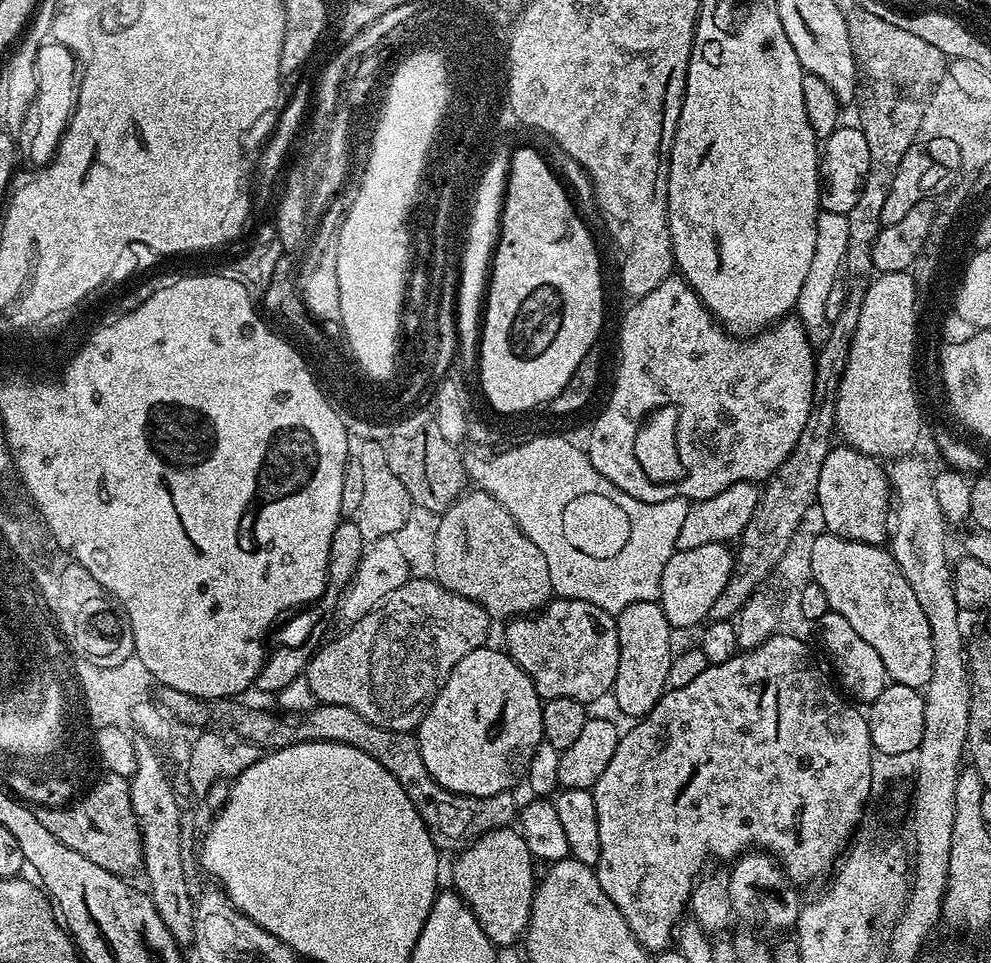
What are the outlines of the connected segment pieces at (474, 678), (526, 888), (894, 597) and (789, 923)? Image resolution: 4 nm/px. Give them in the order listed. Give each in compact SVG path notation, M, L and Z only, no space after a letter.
M492 647L470 650L470 654L462 657L458 666L450 670L418 729L422 762L426 762L426 770L430 770L432 777L446 786L446 790L463 796L489 796L515 789L515 784L519 780L521 783L527 773L534 750L544 739L544 705L534 682L508 657L507 652Z
M515 827L495 828L484 832L471 841L472 845L461 847L455 853L456 861L452 864L452 884L456 895L460 896L474 914L492 943L497 946L515 945L528 931L528 919L532 913L532 896L536 892L538 872L532 869L534 857L520 832Z
M827 530L821 533L821 536L813 538L812 545L808 548L808 568L812 571L811 583L822 586L829 609L842 614L842 618L846 618L846 622L854 626L855 632L865 642L870 642L874 650L878 650L880 667L889 681L917 690L923 689L930 682L934 666L930 622L926 622L926 614L922 614L922 606L918 606L918 598L914 598L914 590L910 590L910 582L906 582L891 551L879 544L847 540Z
M749 850L731 865L728 872L728 889L732 914L741 925L761 933L784 932L787 928L795 929L800 918L802 899L797 885L789 880L783 868L776 863L769 853L763 850Z

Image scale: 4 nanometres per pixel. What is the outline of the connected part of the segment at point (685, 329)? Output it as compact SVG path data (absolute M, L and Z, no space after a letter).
M679 274L669 275L662 282L658 282L658 286L654 286L654 290L650 290L650 294L641 296L635 302L629 304L632 305L629 306L628 313L618 320L618 326L624 330L624 360L620 360L620 384L616 387L616 396L615 400L612 401L611 408L608 408L608 411L604 413L604 420L600 420L600 423L596 424L595 436L592 436L592 459L596 460L598 474L602 474L602 478L614 482L614 486L618 486L618 490L630 494L630 498L638 498L647 504L666 502L667 500L687 500L689 502L709 500L714 498L714 494L722 494L722 490L726 490L738 482L756 484L757 482L767 481L768 477L776 473L778 466L782 466L782 462L786 462L790 450L794 450L794 442L798 442L803 428L806 427L806 418L810 418L810 406L814 398L814 378L816 377L816 352L812 341L808 339L806 330L800 325L800 321L795 318L781 318L775 324L765 328L764 331L755 333L747 338L733 336L731 332L725 332L724 325L713 316L712 311L698 298L695 290Z

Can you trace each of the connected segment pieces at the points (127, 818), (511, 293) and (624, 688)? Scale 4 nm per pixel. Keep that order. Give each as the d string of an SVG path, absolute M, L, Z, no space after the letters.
M110 771L103 773L104 777L85 794L84 797L73 799L71 802L59 807L37 807L35 809L38 822L62 842L62 846L70 846L82 858L90 858L94 866L102 866L102 870L110 870L110 874L131 877L131 872L139 873L144 862L144 851L142 850L142 838L140 827L134 818L134 810L130 806L130 790L128 789L129 777L119 776Z
M520 152L516 156L516 164L512 164L512 192L506 193L508 200L508 217L504 220L504 244L500 244L500 260L496 260L496 284L492 284L492 308L488 308L488 336L478 346L480 352L480 365L478 372L484 376L485 387L492 397L492 403L499 405L499 408L513 409L524 408L534 404L537 400L552 396L557 388L568 379L576 361L584 355L584 349L592 343L592 337L597 330L605 327L604 320L604 280L600 277L600 256L596 253L596 244L588 233L585 217L578 211L573 197L565 188L562 180L552 168L544 168L532 152Z
M656 600L634 602L626 606L616 616L618 630L618 674L612 683L611 695L616 696L616 704L631 718L643 718L664 695L668 685L668 675L674 649L672 650L672 629L666 622Z

